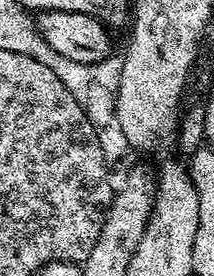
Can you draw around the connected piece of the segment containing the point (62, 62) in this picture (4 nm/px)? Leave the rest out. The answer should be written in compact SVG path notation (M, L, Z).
M35 30L20 31L20 39L16 39L16 47L20 47L20 53L26 57L34 57L41 65L46 65L62 85L66 85L68 95L83 109L85 118L93 126L102 129L107 121L111 120L120 88L121 60L109 57L97 63L83 63L82 61L70 61L70 57L62 57L62 53L56 53L46 45L46 41Z

